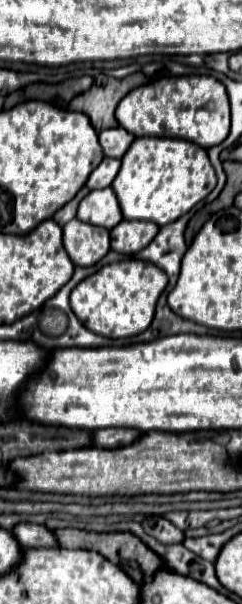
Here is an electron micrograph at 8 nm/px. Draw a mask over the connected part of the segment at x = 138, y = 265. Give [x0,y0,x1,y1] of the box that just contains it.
[71,259,167,339]

